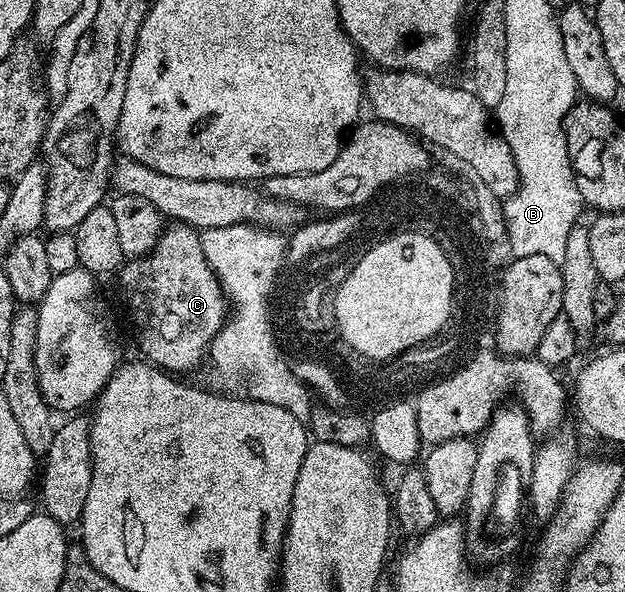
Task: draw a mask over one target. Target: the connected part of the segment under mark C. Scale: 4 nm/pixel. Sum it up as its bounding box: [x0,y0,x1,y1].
[117,222,228,372]

